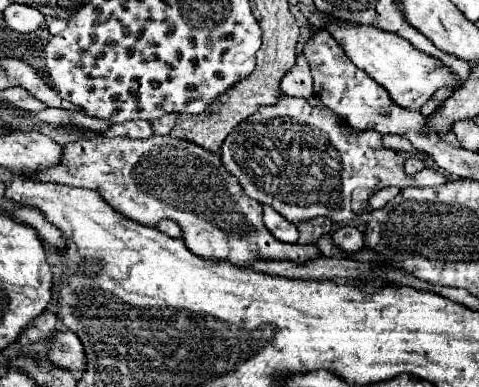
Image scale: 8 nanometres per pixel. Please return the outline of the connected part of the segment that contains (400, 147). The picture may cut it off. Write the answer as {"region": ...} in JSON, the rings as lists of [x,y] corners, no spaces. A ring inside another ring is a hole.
{"region":[[[385,135],[385,147],[391,147],[395,151],[409,151],[409,153],[421,153],[417,151],[407,139],[399,137],[399,135]]]}

